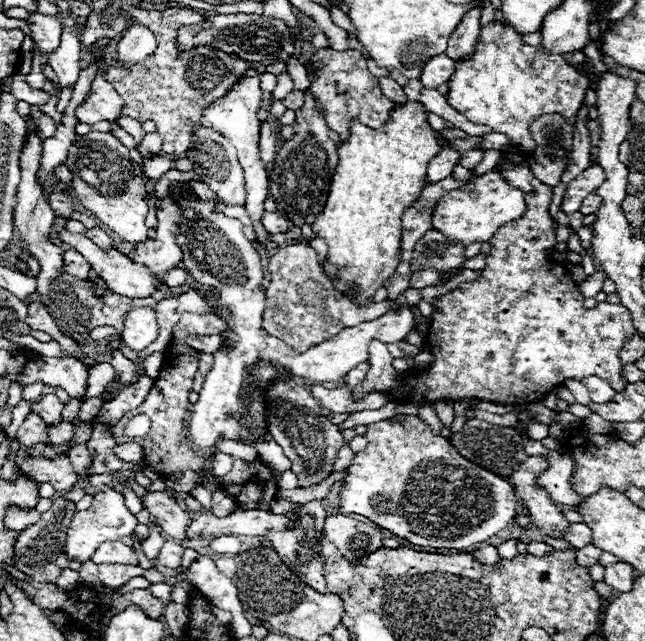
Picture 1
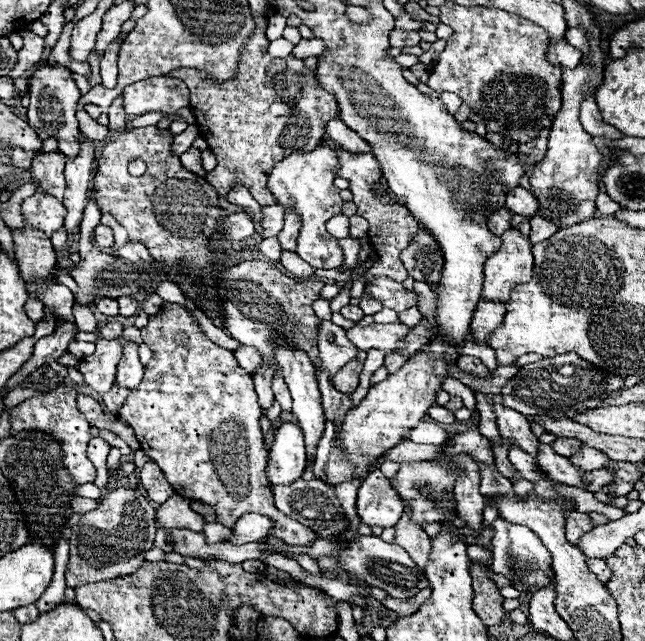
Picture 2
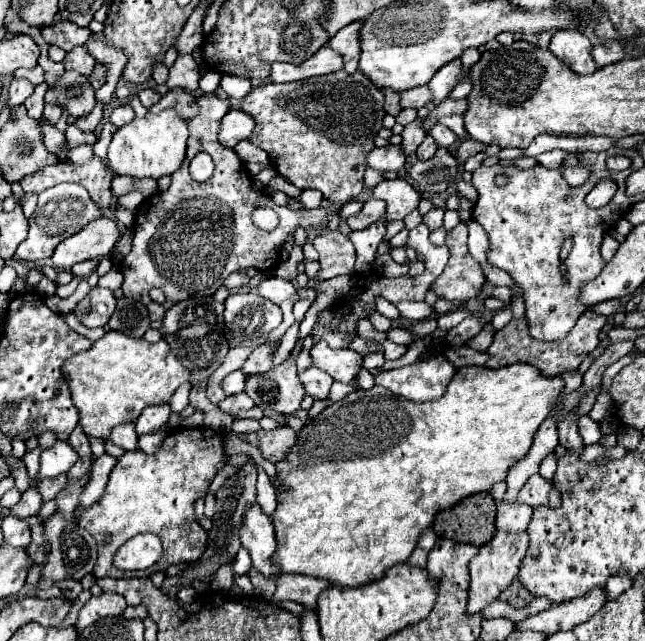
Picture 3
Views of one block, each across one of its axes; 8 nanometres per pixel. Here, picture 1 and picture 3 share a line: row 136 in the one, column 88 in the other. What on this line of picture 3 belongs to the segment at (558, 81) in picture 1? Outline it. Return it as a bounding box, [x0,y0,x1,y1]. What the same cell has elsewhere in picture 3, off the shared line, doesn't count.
[80,428,228,578]

